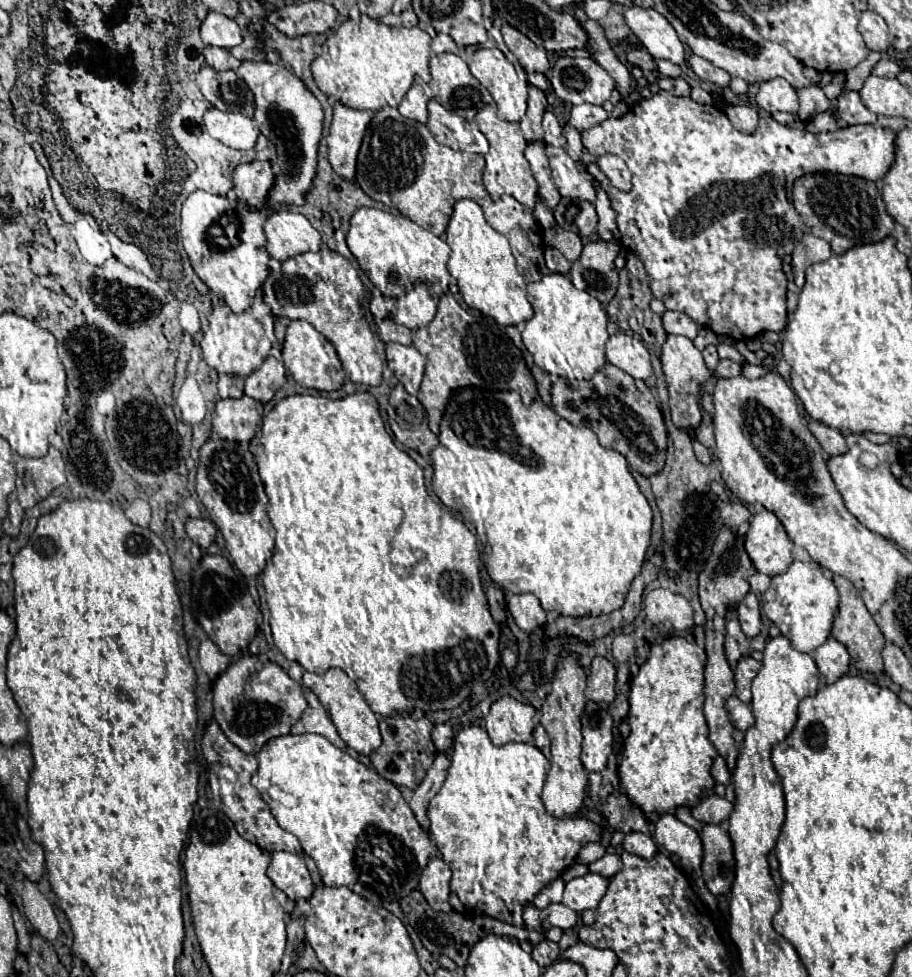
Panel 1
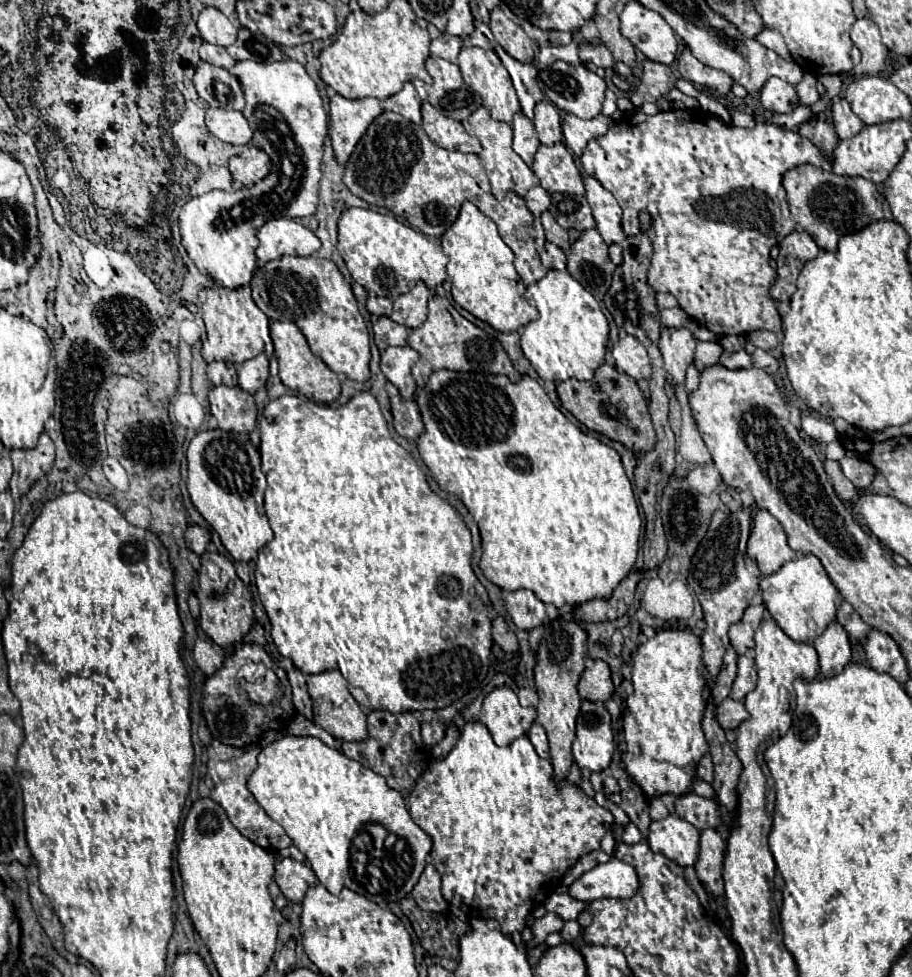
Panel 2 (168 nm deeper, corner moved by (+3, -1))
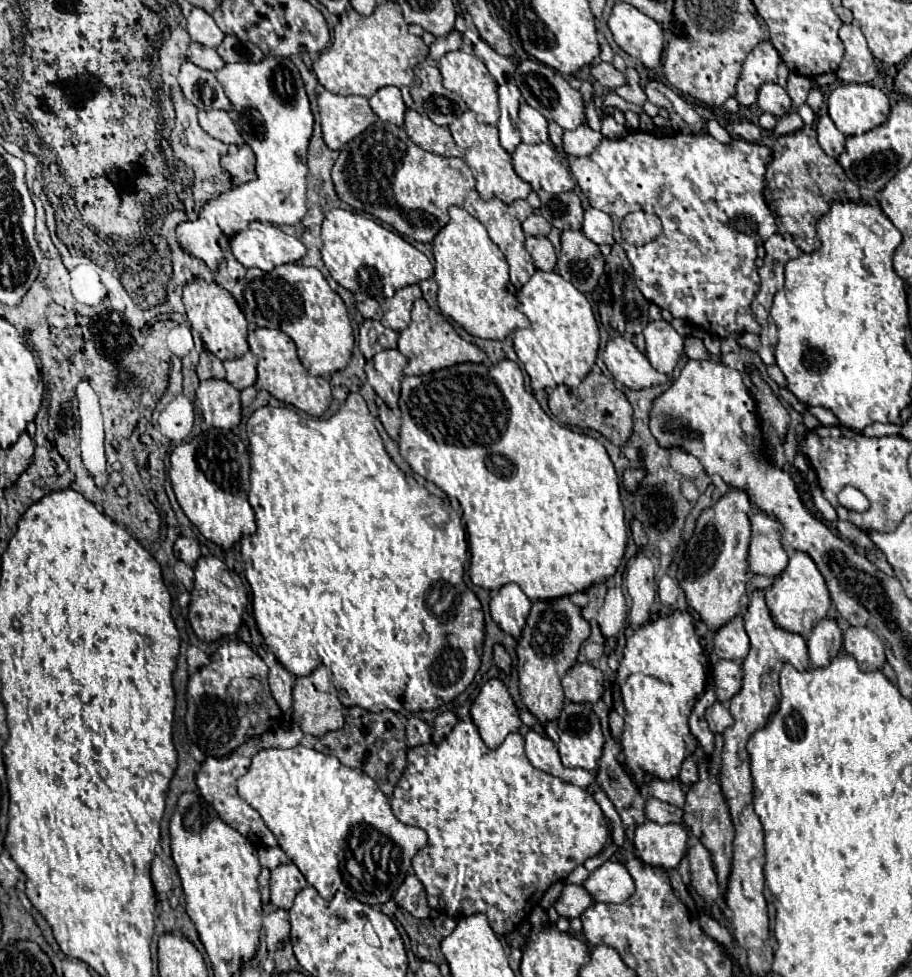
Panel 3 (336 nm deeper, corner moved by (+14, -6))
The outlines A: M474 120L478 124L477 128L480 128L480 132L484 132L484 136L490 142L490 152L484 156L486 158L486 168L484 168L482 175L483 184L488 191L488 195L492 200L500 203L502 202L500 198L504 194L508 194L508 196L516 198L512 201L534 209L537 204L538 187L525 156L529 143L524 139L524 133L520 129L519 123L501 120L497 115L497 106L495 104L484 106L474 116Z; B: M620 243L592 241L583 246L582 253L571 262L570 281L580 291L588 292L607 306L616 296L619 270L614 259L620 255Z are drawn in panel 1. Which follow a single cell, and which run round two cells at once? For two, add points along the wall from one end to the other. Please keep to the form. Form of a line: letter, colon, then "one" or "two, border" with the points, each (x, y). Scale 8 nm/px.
A: one
B: one

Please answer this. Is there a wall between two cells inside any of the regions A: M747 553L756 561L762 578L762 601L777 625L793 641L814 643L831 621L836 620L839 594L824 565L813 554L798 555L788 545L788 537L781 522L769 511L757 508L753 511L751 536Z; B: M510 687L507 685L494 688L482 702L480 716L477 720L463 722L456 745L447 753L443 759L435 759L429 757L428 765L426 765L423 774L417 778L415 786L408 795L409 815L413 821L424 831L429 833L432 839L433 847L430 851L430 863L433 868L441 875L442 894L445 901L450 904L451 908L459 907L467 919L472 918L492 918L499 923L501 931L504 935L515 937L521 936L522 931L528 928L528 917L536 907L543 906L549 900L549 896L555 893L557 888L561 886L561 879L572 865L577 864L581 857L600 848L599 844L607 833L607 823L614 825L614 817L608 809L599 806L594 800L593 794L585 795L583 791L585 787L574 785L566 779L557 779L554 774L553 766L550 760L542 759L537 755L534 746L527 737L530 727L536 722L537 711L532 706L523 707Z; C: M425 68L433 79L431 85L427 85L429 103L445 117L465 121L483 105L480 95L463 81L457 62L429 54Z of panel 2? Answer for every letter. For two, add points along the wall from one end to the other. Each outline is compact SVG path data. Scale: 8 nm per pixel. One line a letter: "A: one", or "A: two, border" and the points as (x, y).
A: two, border (799, 555), (792, 560), (786, 561), (775, 572), (762, 576)
B: two, border (477, 720), (489, 731), (491, 738), (500, 746), (505, 746), (523, 734), (526, 735)
C: one

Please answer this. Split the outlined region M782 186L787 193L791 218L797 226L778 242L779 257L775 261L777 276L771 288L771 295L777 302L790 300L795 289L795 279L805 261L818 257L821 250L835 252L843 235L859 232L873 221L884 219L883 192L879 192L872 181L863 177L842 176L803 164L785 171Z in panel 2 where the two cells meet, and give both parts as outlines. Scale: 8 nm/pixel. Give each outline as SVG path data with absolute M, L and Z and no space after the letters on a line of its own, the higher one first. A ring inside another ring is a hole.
M803 164L785 171L782 186L787 193L786 199L795 225L805 230L822 251L835 252L838 241L843 235L859 232L873 221L884 219L883 192L879 192L872 181L863 177L842 176L826 169L820 169L820 167Z
M795 227L784 239L778 242L779 257L775 264L776 279L772 284L771 295L775 301L790 300L795 289L795 279L805 261L818 257L821 250L815 241L800 227Z

